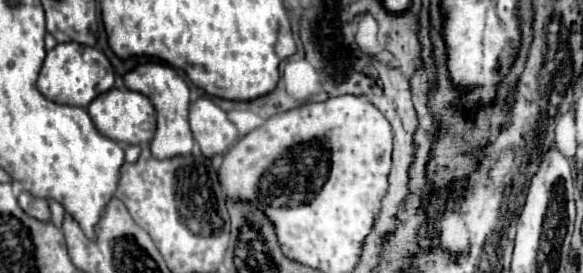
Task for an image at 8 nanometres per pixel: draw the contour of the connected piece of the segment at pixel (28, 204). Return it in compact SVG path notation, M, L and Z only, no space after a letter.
M20 193L18 195L18 205L22 207L22 211L38 221L48 221L50 219L50 209L48 209L48 201L46 199L36 199L30 193Z

